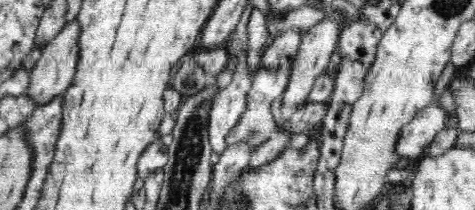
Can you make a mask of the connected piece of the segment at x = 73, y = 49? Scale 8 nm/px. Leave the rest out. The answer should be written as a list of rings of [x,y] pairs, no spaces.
[[[77,18],[66,26],[57,34],[57,37],[46,44],[42,50],[41,58],[35,63],[30,71],[29,86],[25,95],[30,98],[37,107],[51,102],[55,96],[64,94],[69,88],[74,74],[76,73],[76,66],[79,52],[79,36],[81,36],[81,29]]]

